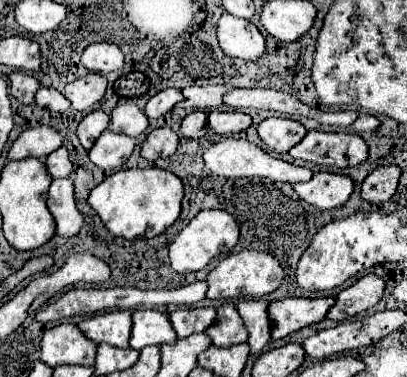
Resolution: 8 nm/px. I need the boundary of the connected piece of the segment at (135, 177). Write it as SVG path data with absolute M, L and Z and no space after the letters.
M151 167L151 169L125 169L109 175L89 195L89 205L97 211L105 227L123 239L157 237L171 227L181 213L183 183L175 173Z

